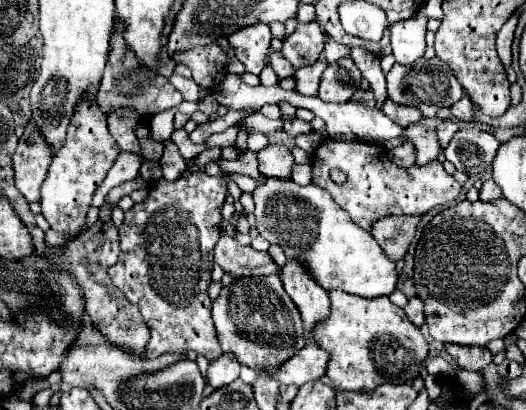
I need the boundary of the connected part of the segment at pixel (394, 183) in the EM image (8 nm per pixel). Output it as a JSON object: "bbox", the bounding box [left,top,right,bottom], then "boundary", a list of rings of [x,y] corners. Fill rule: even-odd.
{"bbox":[313,139,461,231],"boundary":[[[327,139],[317,147],[313,155],[313,183],[331,193],[331,197],[345,209],[351,219],[361,228],[371,231],[373,221],[387,215],[421,215],[429,209],[445,203],[453,203],[461,185],[449,175],[443,165],[435,159],[427,165],[413,165],[407,169],[389,163],[385,151],[373,143],[363,141],[331,141]],[[337,167],[347,173],[347,183],[337,185],[329,179],[329,171]]]}

